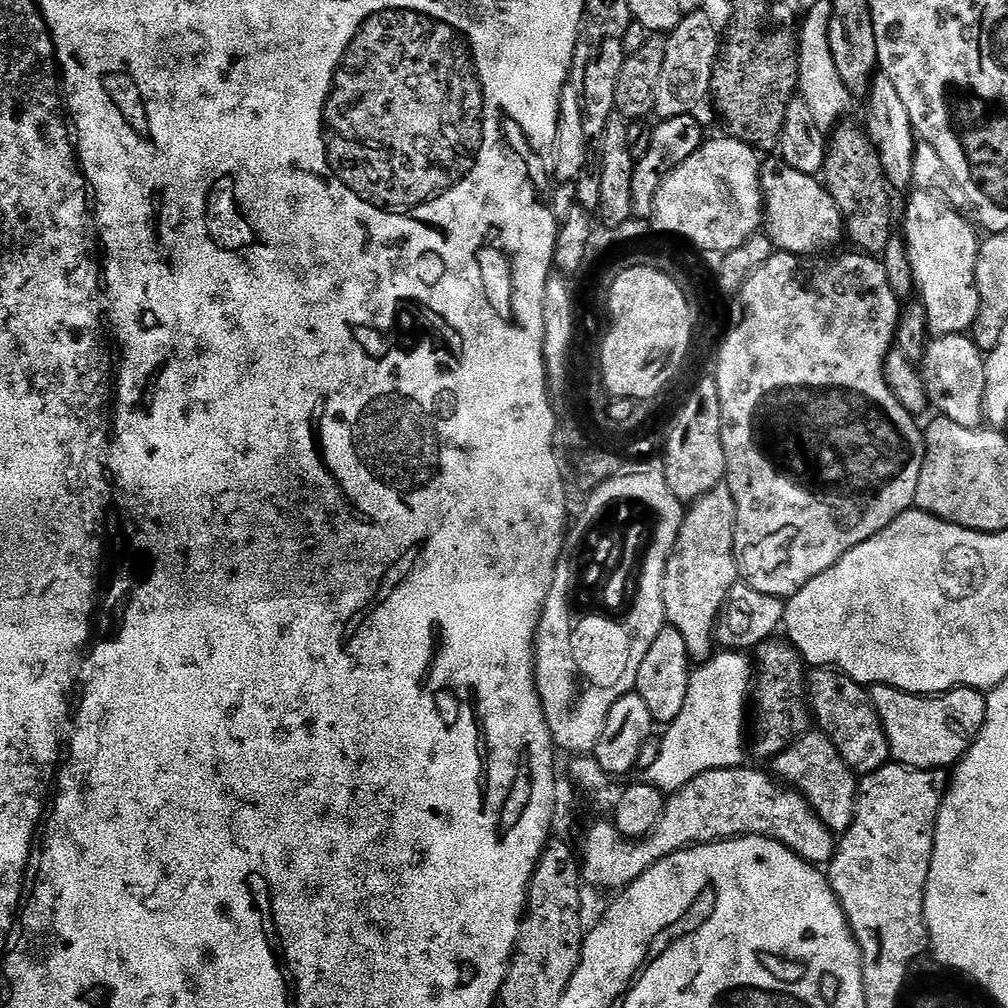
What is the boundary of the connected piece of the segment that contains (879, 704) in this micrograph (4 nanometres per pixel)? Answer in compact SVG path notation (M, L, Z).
M873 684L870 695L888 739L891 759L913 770L948 770L959 764L986 718L985 693L974 688L957 686L951 692L935 696L915 696L888 684Z

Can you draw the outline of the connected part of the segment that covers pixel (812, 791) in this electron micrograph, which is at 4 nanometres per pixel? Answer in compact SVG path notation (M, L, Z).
M809 730L799 736L789 748L782 750L782 754L771 761L770 768L777 781L799 792L807 800L813 812L832 833L843 834L850 830L856 817L858 777L848 769L846 762L842 762L842 756L838 750L834 750L834 744L823 732Z

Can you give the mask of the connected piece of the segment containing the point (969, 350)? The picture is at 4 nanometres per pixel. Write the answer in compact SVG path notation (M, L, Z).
M971 335L937 336L927 341L918 371L924 381L929 405L941 416L967 428L981 427L984 420L985 353L972 341Z

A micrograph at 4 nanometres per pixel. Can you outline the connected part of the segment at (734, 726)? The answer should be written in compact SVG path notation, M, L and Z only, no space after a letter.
M722 650L689 675L686 703L661 737L658 759L645 769L647 783L671 794L706 770L741 767L746 756L746 719L754 666L745 653Z

